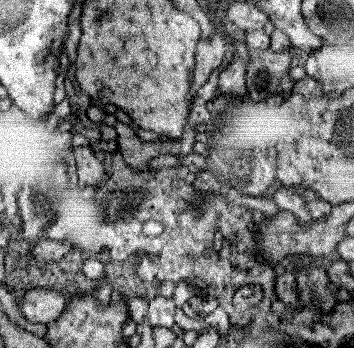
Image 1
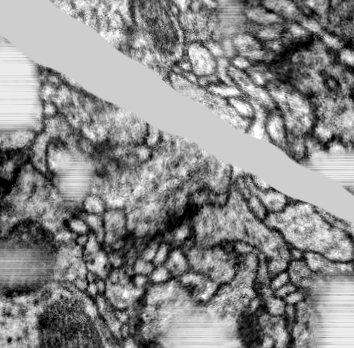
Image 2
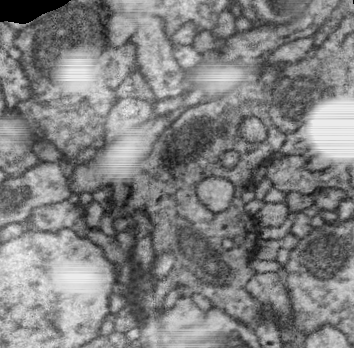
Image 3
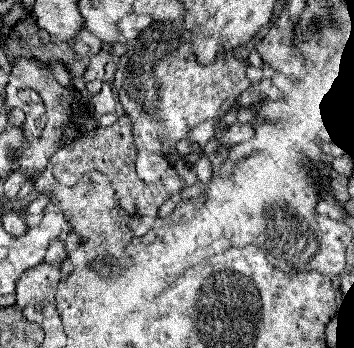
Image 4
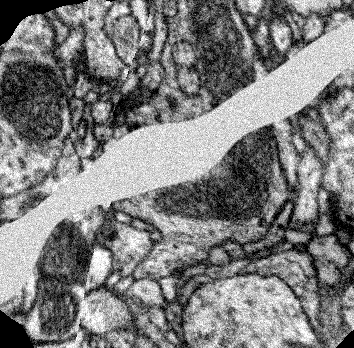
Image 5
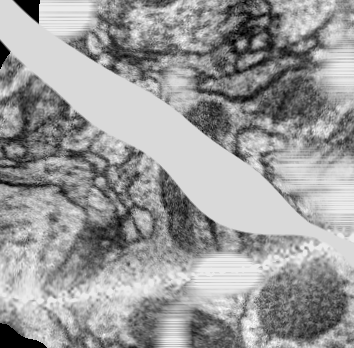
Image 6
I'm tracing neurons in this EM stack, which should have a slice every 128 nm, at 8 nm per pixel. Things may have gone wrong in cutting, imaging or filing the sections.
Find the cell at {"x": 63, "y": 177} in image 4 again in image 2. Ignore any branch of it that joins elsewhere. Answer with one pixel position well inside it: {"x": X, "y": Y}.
{"x": 187, "y": 155}

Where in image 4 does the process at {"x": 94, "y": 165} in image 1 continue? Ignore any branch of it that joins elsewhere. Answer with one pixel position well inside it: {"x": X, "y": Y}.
{"x": 271, "y": 205}

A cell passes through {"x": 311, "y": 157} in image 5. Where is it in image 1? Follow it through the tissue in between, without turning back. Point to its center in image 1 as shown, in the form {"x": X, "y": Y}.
{"x": 283, "y": 199}

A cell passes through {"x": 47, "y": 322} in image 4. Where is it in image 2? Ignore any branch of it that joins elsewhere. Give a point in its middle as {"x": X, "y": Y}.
{"x": 236, "y": 220}

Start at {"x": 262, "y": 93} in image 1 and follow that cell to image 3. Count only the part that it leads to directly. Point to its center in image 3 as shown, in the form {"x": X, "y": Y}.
{"x": 15, "y": 157}

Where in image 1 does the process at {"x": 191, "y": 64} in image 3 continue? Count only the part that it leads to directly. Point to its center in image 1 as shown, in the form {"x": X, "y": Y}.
{"x": 353, "y": 250}

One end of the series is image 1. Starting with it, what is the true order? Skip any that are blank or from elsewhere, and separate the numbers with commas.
1, 3, 5, 6, 2, 4

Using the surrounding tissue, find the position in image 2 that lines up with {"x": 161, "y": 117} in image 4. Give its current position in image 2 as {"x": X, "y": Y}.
{"x": 124, "y": 128}

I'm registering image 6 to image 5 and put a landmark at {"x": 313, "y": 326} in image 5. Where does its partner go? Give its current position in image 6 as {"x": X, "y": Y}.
{"x": 5, "y": 173}

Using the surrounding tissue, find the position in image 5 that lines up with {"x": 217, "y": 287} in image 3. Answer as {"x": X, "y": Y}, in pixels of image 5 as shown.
{"x": 125, "y": 207}

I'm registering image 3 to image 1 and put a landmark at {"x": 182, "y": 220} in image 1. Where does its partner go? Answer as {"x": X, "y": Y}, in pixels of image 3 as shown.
{"x": 185, "y": 208}

